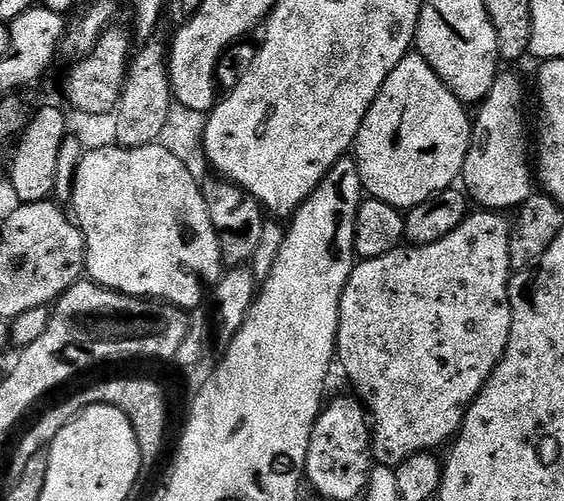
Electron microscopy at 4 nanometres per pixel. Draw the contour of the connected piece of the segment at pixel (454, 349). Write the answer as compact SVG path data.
M479 209L468 214L449 237L441 237L441 241L432 243L420 243L418 245L401 245L395 251L385 253L381 257L373 257L356 262L351 270L349 281L343 290L341 305L339 306L339 332L337 333L337 363L343 366L347 379L352 383L354 394L358 396L364 407L367 408L369 422L373 428L371 433L371 450L376 464L395 469L400 463L414 455L423 452L434 452L434 447L439 447L443 442L454 440L459 434L459 427L463 424L463 418L471 403L481 389L489 381L491 374L495 372L495 366L501 361L505 353L505 345L509 345L509 329L511 328L511 293L509 284L512 282L511 258L509 257L509 241L511 240L512 224L503 219L502 214Z

